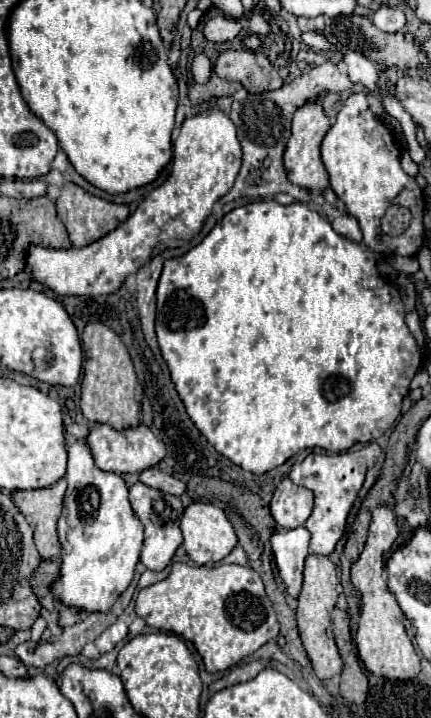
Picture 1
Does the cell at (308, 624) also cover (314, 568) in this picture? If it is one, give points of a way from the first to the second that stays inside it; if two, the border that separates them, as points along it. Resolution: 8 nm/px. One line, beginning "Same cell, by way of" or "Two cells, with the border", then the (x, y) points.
Same cell, by way of (313, 596)

